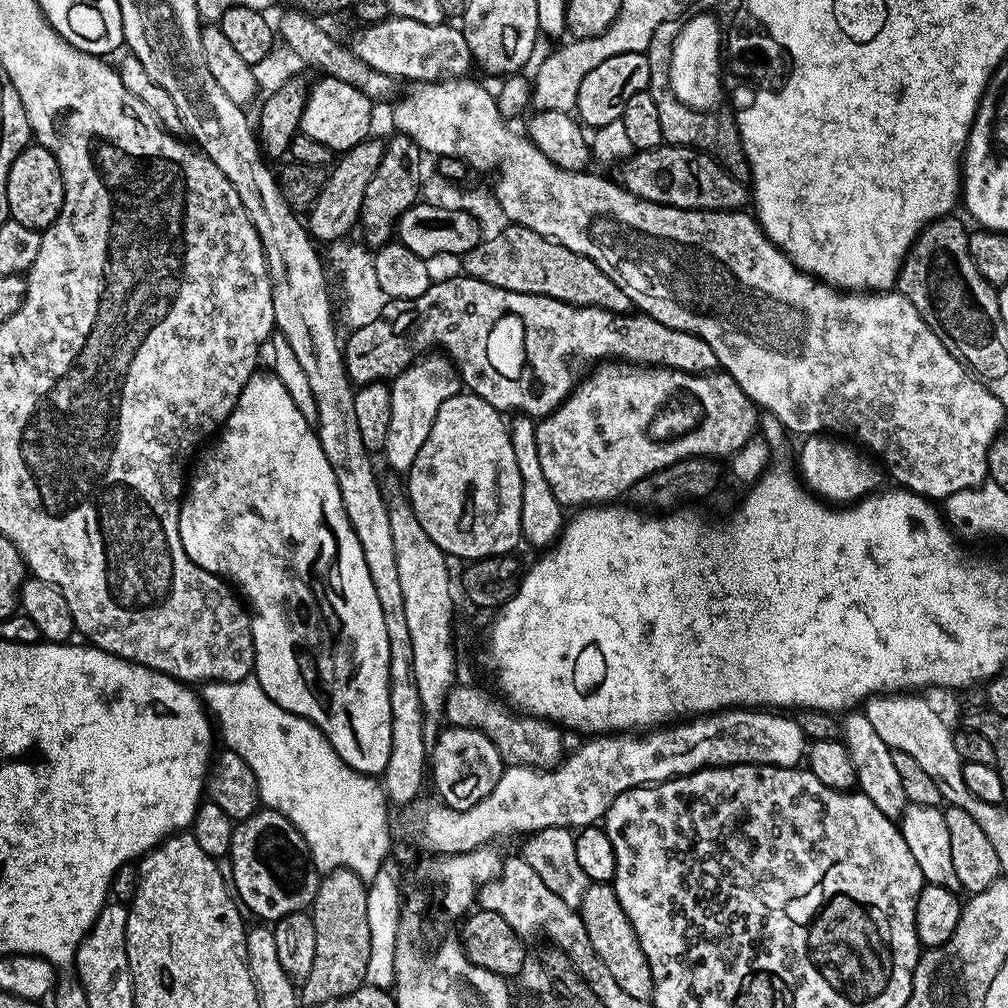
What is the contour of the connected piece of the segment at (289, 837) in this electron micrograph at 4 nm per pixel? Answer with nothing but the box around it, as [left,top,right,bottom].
[227,807,322,922]

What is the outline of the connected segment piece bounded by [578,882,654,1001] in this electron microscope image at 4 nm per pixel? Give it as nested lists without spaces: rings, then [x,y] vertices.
[[[589,883],[578,911],[586,926],[590,946],[594,946],[594,954],[602,958],[614,982],[618,982],[618,986],[622,986],[630,998],[651,1001],[654,978],[650,974],[650,962],[646,962],[646,954],[642,954],[638,934],[634,934],[634,926],[630,926],[630,918],[626,918],[626,912],[622,910],[611,883]]]

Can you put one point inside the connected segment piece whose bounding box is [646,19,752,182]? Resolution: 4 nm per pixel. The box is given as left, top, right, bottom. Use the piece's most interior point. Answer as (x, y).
(683, 127)

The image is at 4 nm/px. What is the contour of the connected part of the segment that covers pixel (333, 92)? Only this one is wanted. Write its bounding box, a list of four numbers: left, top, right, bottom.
[299,78,373,154]

